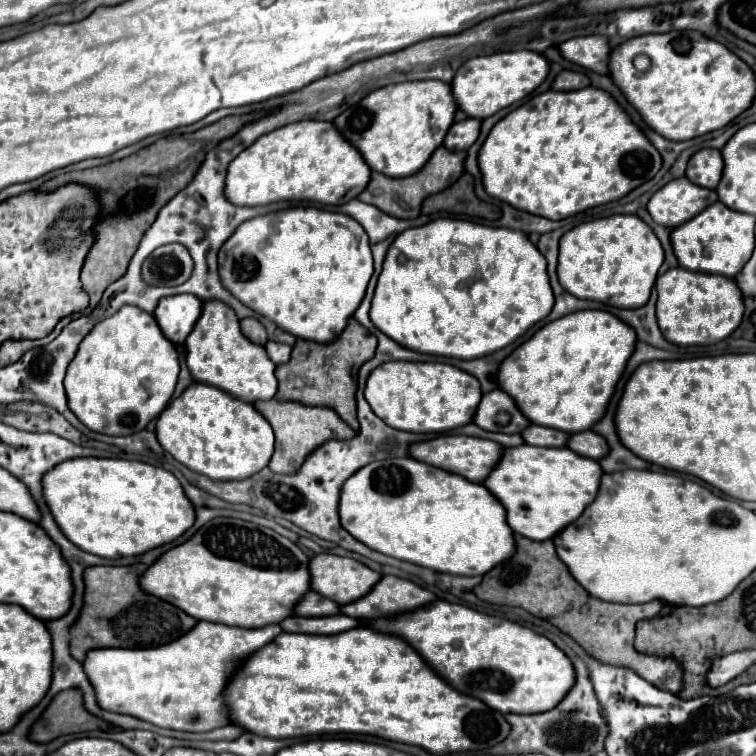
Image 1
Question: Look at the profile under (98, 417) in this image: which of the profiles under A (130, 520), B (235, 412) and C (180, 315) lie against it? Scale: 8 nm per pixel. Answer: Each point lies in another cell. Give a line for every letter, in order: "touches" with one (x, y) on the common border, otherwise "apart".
A: apart
B: touches (162, 410)
C: touches (162, 330)

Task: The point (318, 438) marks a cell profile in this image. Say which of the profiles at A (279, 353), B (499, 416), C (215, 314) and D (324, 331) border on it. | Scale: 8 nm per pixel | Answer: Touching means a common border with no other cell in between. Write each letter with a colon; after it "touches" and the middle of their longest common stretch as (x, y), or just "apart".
A: apart
B: apart
C: touches (264, 400)
D: apart

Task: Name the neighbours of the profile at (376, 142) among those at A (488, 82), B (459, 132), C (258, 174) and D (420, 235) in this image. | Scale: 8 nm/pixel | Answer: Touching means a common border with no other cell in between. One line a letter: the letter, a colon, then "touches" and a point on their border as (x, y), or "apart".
A: touches (453, 96)
B: touches (447, 133)
C: touches (352, 145)
D: apart

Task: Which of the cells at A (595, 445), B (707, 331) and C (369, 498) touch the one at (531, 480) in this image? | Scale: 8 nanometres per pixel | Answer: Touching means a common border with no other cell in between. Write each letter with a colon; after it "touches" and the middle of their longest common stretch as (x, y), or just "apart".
A: touches (580, 454)
B: apart
C: touches (502, 507)

